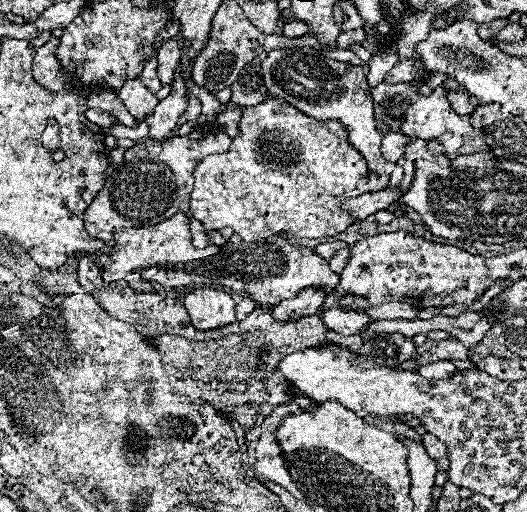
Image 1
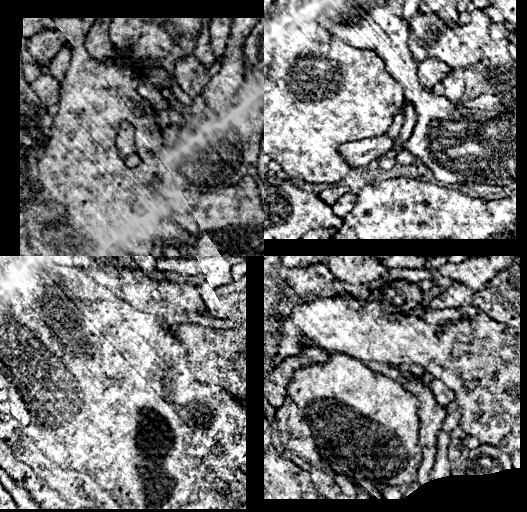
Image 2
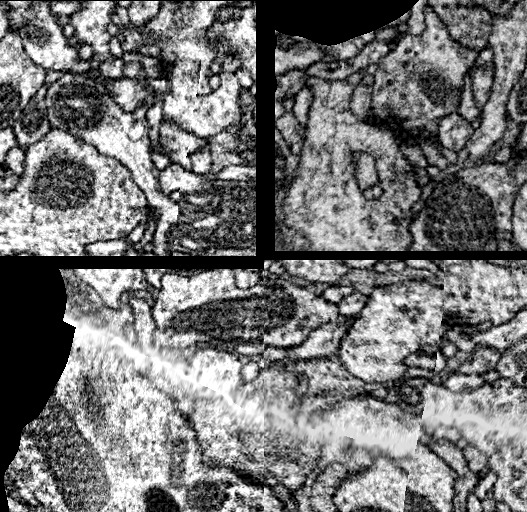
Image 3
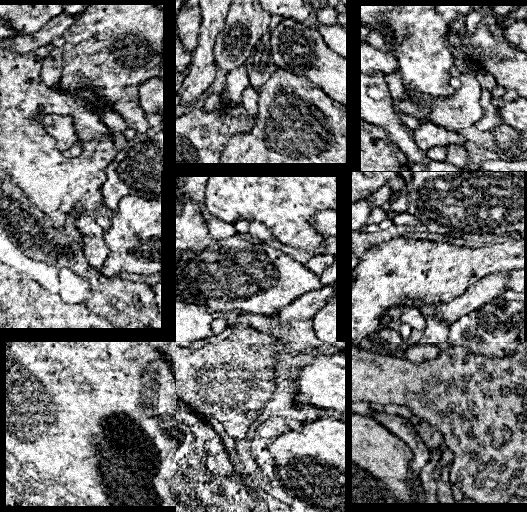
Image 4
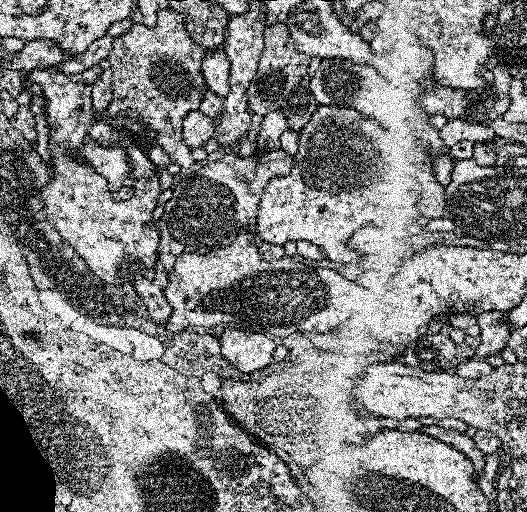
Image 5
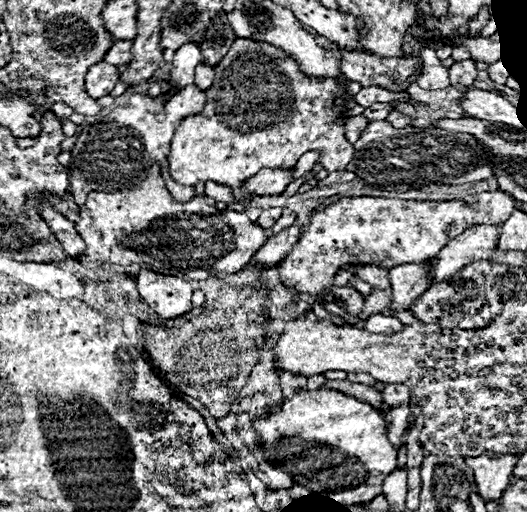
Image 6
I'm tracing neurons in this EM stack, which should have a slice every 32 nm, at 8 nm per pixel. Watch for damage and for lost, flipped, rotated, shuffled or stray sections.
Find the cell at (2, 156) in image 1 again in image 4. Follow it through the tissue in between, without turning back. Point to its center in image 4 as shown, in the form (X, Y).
(59, 173)

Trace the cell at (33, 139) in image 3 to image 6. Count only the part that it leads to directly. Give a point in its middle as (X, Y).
(218, 34)

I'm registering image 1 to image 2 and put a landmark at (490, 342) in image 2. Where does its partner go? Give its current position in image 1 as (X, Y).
(482, 395)

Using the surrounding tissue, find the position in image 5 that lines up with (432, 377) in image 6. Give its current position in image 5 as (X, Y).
(519, 420)

